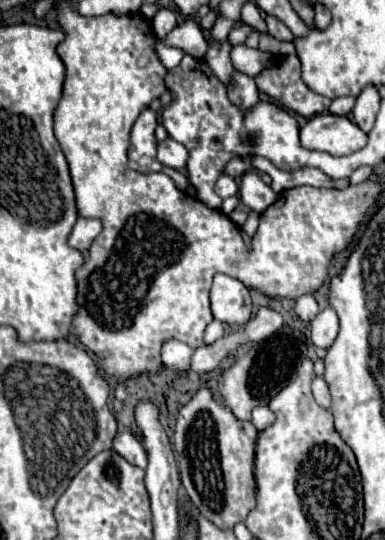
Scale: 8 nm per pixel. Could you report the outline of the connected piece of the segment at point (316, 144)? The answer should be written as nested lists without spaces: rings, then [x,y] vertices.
[[[331,113],[313,115],[299,133],[301,145],[311,151],[325,151],[333,157],[359,151],[367,143],[367,135],[349,119]]]

